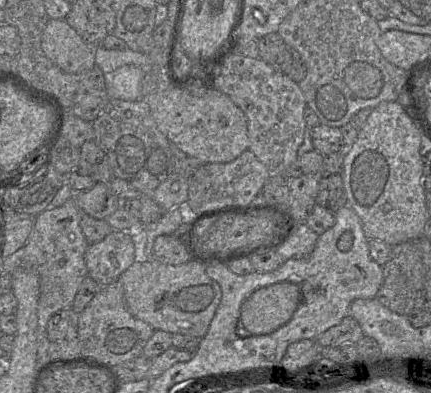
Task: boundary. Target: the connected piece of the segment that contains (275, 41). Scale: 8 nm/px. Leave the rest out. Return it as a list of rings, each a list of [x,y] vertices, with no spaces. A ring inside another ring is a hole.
[[[269,33],[257,40],[259,58],[276,71],[287,75],[296,83],[306,75],[306,65],[300,54],[287,45],[277,33]]]

